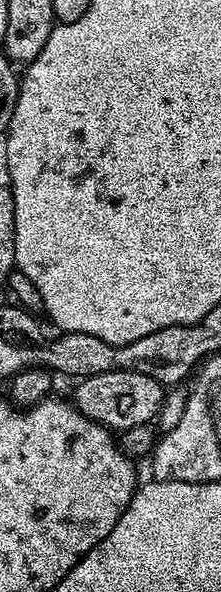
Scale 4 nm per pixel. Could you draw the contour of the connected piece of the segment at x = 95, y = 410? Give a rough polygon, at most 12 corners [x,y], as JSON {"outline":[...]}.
{"outline":[[133,370],[81,379],[76,409],[114,432],[152,422],[165,387]]}

